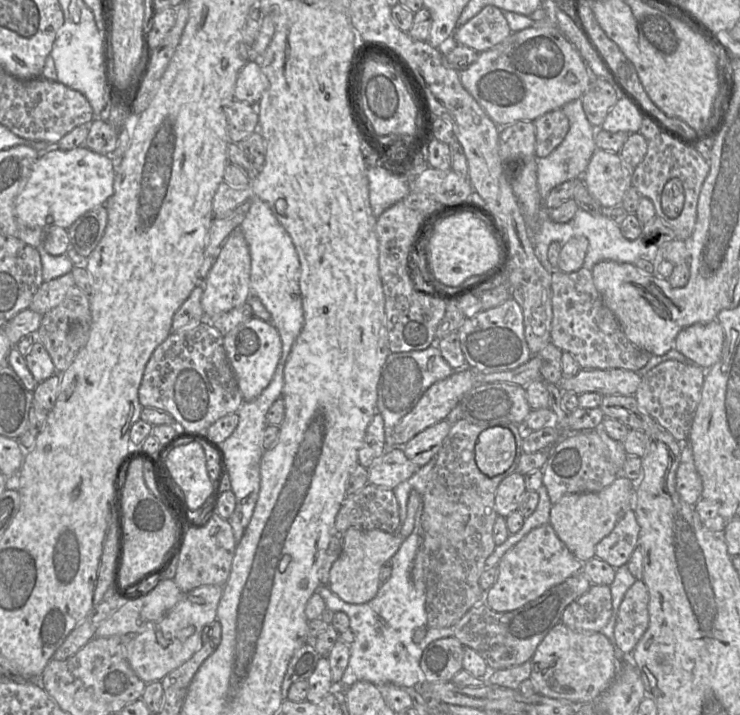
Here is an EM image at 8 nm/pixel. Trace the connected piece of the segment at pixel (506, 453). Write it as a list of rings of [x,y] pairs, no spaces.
[[[492,426],[478,437],[475,446],[475,460],[480,471],[495,477],[506,472],[516,456],[516,440],[508,428]]]

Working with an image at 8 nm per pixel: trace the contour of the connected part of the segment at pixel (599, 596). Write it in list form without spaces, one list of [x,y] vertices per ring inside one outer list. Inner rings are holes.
[[[592,585],[589,590],[566,607],[561,622],[573,631],[601,632],[612,616],[612,595],[608,585]]]

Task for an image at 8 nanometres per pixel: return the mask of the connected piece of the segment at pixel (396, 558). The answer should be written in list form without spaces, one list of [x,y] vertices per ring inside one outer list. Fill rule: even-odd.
[[[421,503],[421,505],[418,507],[418,510],[417,510],[417,513],[416,513],[416,516],[415,516],[415,524],[414,524],[414,528],[413,528],[412,533],[403,541],[403,543],[401,544],[398,551],[395,553],[395,555],[391,559],[392,572],[391,572],[390,578],[387,581],[385,581],[384,583],[381,584],[376,596],[372,600],[370,600],[367,603],[363,603],[363,604],[351,604],[351,603],[347,603],[347,602],[344,602],[343,600],[341,600],[337,595],[335,595],[328,588],[327,585],[320,585],[316,589],[315,593],[319,594],[322,597],[327,609],[329,609],[333,612],[344,612],[349,617],[350,629],[352,630],[352,632],[354,634],[354,641],[349,646],[349,648],[350,648],[350,658],[349,658],[347,668],[346,668],[343,676],[341,677],[341,680],[340,680],[339,684],[334,684],[334,685],[342,685],[343,687],[348,688],[357,681],[367,681],[367,682],[372,682],[375,685],[395,684],[395,685],[398,685],[398,686],[401,686],[401,687],[419,687],[420,684],[423,682],[422,681],[422,671],[420,669],[420,659],[421,659],[423,651],[426,649],[426,647],[430,643],[432,643],[432,642],[434,642],[438,639],[442,639],[442,638],[446,638],[446,637],[453,637],[453,635],[454,635],[454,628],[453,627],[433,628],[433,627],[428,626],[428,618],[427,618],[426,609],[425,609],[426,584],[425,584],[425,582],[414,583],[412,581],[412,578],[411,578],[411,572],[412,572],[412,569],[413,569],[414,560],[415,560],[417,551],[418,551],[418,549],[420,547],[420,544],[421,544],[421,516],[422,516],[422,511],[423,511],[423,505]],[[421,627],[426,627],[426,635],[420,643],[414,643],[413,634],[417,629],[419,629]]]

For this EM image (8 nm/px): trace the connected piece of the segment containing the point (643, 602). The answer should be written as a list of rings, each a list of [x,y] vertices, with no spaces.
[[[643,580],[627,590],[619,606],[614,626],[617,647],[630,655],[649,626],[649,593]]]

